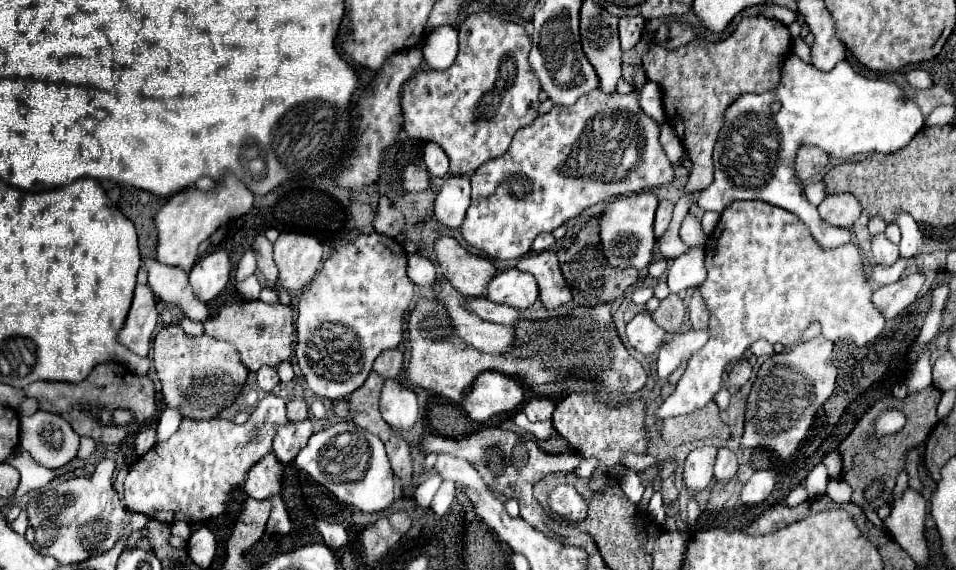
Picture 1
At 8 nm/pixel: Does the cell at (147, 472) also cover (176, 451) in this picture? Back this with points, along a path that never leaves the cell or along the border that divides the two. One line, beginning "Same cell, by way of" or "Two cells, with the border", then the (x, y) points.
Same cell, by way of (176, 468)

